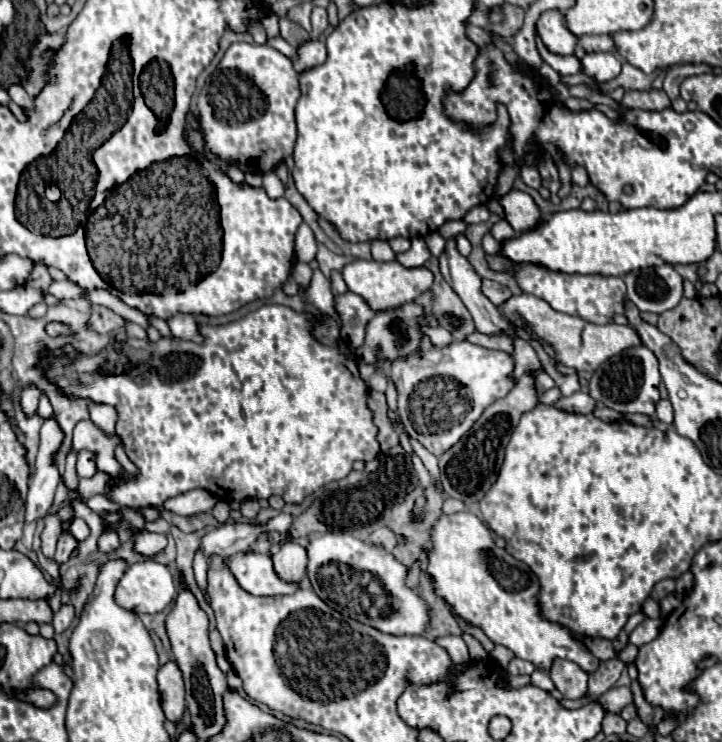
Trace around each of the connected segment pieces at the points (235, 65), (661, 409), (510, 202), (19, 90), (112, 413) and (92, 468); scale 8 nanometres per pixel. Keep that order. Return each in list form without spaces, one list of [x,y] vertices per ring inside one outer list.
[[[232,43],[198,97],[206,147],[220,159],[234,161],[244,173],[272,171],[294,149],[294,105],[300,97],[298,77],[300,73],[292,61],[274,47]]]
[[[668,399],[658,401],[658,405],[656,405],[656,417],[658,417],[660,421],[664,421],[664,423],[672,425],[674,413],[672,413],[672,405],[670,405],[670,401],[668,401]]]
[[[512,189],[508,195],[500,197],[500,203],[504,207],[506,221],[514,227],[516,233],[534,229],[534,225],[538,225],[538,221],[542,221],[540,209],[536,207],[536,203],[532,201],[532,197],[528,193]]]
[[[14,83],[14,85],[8,87],[8,95],[10,95],[10,99],[16,101],[22,109],[30,109],[30,107],[32,107],[32,99],[30,99],[30,95],[28,95],[28,93],[24,91],[24,87],[18,85],[18,83]]]
[[[90,401],[88,405],[90,411],[90,419],[104,431],[104,433],[114,433],[114,425],[118,421],[118,413],[112,405],[102,405],[102,403],[94,403]]]
[[[80,451],[76,467],[78,477],[92,477],[96,473],[96,455],[92,451]]]

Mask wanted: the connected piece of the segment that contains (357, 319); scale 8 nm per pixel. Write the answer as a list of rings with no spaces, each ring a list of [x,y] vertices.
[[[350,291],[346,295],[336,297],[336,309],[342,317],[342,339],[354,349],[361,347],[364,343],[366,325],[370,317],[374,317],[378,311],[370,309],[370,305],[362,301],[362,297]]]

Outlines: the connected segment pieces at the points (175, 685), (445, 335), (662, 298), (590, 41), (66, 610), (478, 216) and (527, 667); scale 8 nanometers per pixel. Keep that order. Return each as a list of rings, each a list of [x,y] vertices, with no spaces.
[[[168,661],[158,671],[158,685],[162,695],[162,709],[166,719],[178,723],[184,713],[184,679],[174,661]]]
[[[432,319],[428,325],[424,325],[422,329],[424,329],[426,335],[430,335],[430,339],[432,339],[432,343],[434,343],[436,347],[448,345],[448,343],[452,341],[452,333],[450,333],[446,327],[442,327],[438,321],[434,321],[434,319]]]
[[[672,265],[648,267],[632,271],[624,277],[628,299],[640,309],[650,313],[664,313],[674,309],[684,295],[684,279]]]
[[[584,35],[584,37],[580,37],[574,55],[578,59],[582,59],[586,53],[592,53],[592,51],[616,53],[616,45],[614,45],[614,41],[612,41],[610,35]]]
[[[68,603],[68,605],[62,605],[62,609],[54,615],[54,629],[56,633],[62,633],[66,627],[70,627],[70,623],[74,621],[74,607]]]
[[[478,205],[474,209],[470,209],[470,213],[466,213],[466,217],[462,217],[464,223],[482,223],[490,217],[490,211],[484,205]]]
[[[512,659],[510,665],[508,665],[508,671],[510,671],[512,675],[524,675],[524,673],[530,675],[534,669],[536,669],[536,667],[534,667],[532,663],[524,661],[524,659]]]

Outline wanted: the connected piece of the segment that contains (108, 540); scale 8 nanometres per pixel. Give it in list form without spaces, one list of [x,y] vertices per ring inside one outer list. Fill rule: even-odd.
[[[106,530],[98,539],[97,547],[98,550],[109,554],[118,549],[120,541],[118,541],[118,534],[115,531]]]

